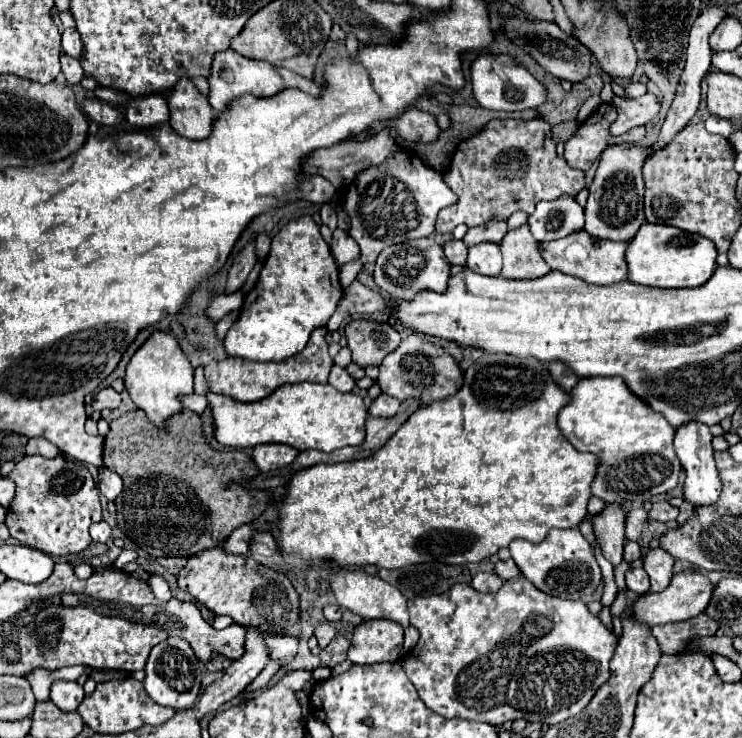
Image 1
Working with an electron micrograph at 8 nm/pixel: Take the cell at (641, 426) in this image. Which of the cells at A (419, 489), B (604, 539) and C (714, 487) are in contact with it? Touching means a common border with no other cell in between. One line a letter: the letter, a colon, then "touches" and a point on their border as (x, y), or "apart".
A: touches (576, 447)
B: touches (616, 503)
C: touches (675, 451)

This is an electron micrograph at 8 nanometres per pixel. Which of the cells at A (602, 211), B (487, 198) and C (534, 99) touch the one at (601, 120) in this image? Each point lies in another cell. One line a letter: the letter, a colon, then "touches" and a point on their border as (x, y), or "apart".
A: touches (619, 144)
B: touches (570, 165)
C: apart

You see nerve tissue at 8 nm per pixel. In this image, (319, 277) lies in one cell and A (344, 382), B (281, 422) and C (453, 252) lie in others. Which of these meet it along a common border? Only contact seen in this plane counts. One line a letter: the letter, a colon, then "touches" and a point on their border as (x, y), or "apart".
A: apart
B: apart
C: apart

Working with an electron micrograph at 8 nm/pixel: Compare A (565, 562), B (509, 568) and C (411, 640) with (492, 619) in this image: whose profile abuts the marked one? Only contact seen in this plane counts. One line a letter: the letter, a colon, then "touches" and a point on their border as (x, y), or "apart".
A: touches (548, 593)
B: touches (512, 579)
C: touches (418, 636)

